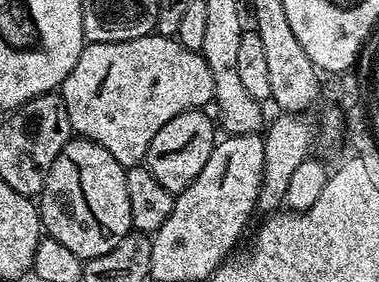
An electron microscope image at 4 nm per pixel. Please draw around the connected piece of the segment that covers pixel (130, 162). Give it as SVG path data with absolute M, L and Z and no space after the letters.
M155 33L117 43L85 42L82 53L58 88L70 117L73 132L81 139L96 142L124 168L139 167L150 149L150 141L166 121L174 121L178 113L204 109L215 100L214 77L199 51L186 49L175 38Z

